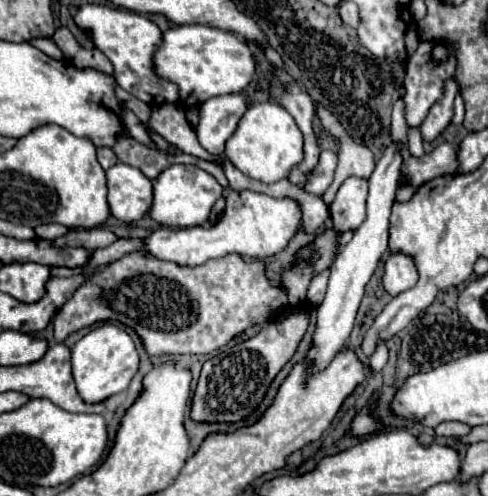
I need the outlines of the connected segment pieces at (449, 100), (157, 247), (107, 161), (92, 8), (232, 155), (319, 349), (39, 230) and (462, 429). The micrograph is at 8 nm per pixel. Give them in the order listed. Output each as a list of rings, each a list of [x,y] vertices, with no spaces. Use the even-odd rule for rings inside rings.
[[[449,80],[445,86],[445,96],[431,108],[427,120],[421,126],[421,136],[425,142],[433,142],[449,124],[453,118],[453,98],[457,94],[459,86],[455,80]]]
[[[243,190],[233,192],[227,196],[227,206],[223,218],[213,226],[193,226],[183,230],[173,228],[157,228],[149,234],[141,246],[141,252],[149,258],[175,262],[179,266],[201,266],[211,258],[227,256],[227,254],[241,254],[249,258],[269,258],[281,252],[287,242],[295,236],[301,226],[301,212],[295,200],[271,198],[259,192]]]
[[[97,148],[97,160],[99,160],[99,164],[107,170],[109,166],[113,166],[113,164],[117,164],[119,160],[117,160],[117,156],[115,156],[115,152],[111,150],[111,148]]]
[[[83,4],[75,14],[75,24],[79,28],[85,28],[91,32],[93,44],[111,60],[115,66],[115,82],[127,90],[129,94],[137,96],[149,106],[161,106],[161,104],[175,104],[177,98],[177,86],[171,82],[165,82],[153,74],[153,52],[161,42],[161,30],[157,24],[153,24],[149,18],[101,4]]]
[[[273,102],[249,104],[237,130],[225,144],[225,156],[243,174],[261,182],[277,182],[287,178],[289,170],[303,160],[303,136],[291,114]]]
[[[391,142],[381,160],[375,166],[375,172],[369,178],[369,196],[367,196],[367,218],[365,222],[355,230],[353,240],[345,244],[333,266],[331,266],[331,276],[329,276],[329,288],[325,294],[325,300],[317,308],[317,330],[313,334],[313,348],[309,350],[305,362],[307,362],[307,374],[323,370],[333,356],[345,348],[345,342],[351,334],[351,328],[355,324],[355,316],[359,310],[359,304],[365,294],[365,286],[371,280],[377,262],[381,256],[387,252],[387,238],[389,238],[389,214],[395,202],[395,190],[399,186],[401,178],[401,154],[397,154],[401,146],[397,142]]]
[[[45,224],[45,226],[37,226],[35,228],[35,234],[39,238],[49,238],[49,240],[55,240],[55,238],[61,238],[67,234],[67,228],[61,226],[61,224]]]
[[[443,422],[441,426],[435,428],[435,434],[437,436],[463,436],[467,434],[471,428],[465,426],[465,424],[459,424],[459,422]]]

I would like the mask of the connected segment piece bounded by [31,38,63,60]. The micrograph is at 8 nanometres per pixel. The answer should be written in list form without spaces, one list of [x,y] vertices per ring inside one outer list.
[[[37,38],[37,40],[31,40],[31,44],[33,44],[35,48],[39,48],[41,52],[49,54],[51,58],[63,60],[63,52],[61,52],[61,48],[59,48],[59,46],[57,46],[53,40],[43,40],[43,38]]]

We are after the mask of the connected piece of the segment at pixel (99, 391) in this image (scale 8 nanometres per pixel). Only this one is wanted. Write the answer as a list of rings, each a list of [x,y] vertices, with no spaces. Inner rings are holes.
[[[105,324],[93,328],[73,346],[71,364],[73,364],[73,378],[77,384],[77,392],[81,394],[83,402],[101,404],[107,398],[127,390],[131,378],[139,368],[139,354],[135,350],[131,336],[125,330],[113,324]]]

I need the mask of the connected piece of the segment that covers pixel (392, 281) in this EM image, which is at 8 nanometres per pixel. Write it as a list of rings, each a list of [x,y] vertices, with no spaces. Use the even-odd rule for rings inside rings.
[[[391,254],[385,260],[383,286],[391,296],[397,296],[409,288],[413,288],[419,280],[419,272],[415,262],[405,254]]]

